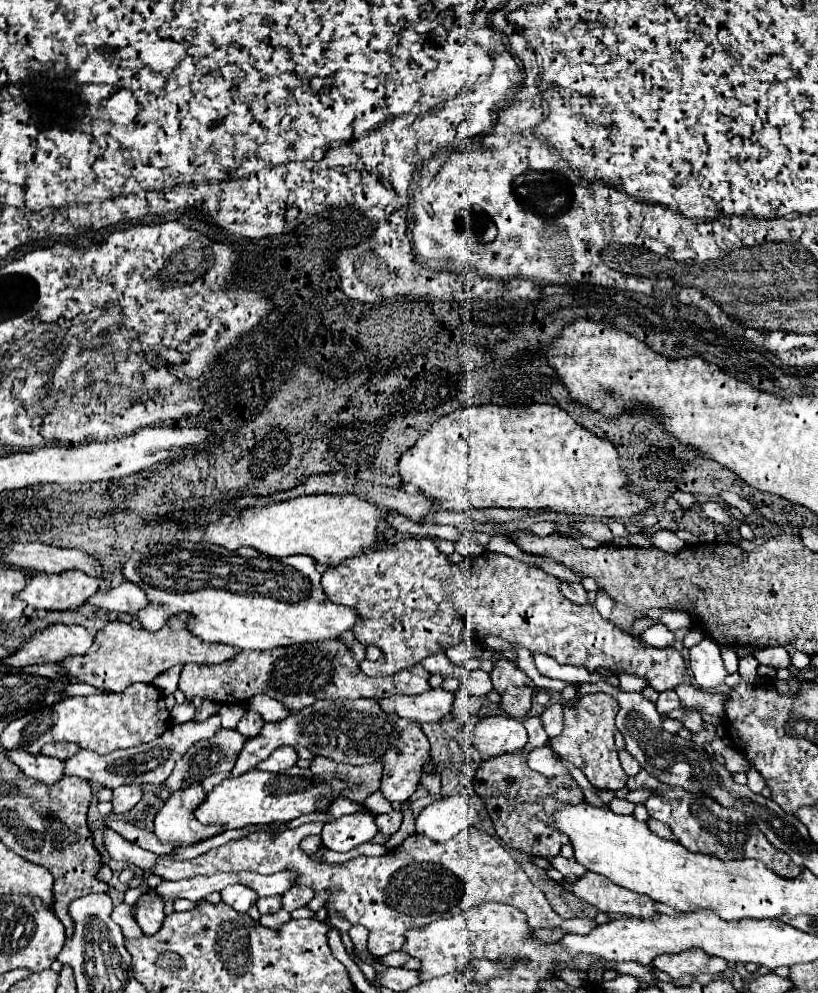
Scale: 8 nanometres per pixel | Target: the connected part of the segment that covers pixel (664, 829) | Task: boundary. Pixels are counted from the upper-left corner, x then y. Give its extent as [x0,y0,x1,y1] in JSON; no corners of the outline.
[647,819,677,841]

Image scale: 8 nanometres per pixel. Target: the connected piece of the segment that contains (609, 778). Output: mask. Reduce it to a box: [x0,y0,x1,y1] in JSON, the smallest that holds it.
[550,693,627,789]

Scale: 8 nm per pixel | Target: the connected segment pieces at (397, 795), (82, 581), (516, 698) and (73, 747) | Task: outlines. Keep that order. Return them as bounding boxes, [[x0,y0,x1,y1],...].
[[231,699,429,801],[19,571,99,611],[491,661,535,717],[41,743,81,759]]

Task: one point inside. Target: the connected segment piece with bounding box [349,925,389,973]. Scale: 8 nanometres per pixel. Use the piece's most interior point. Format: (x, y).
(358, 934)

